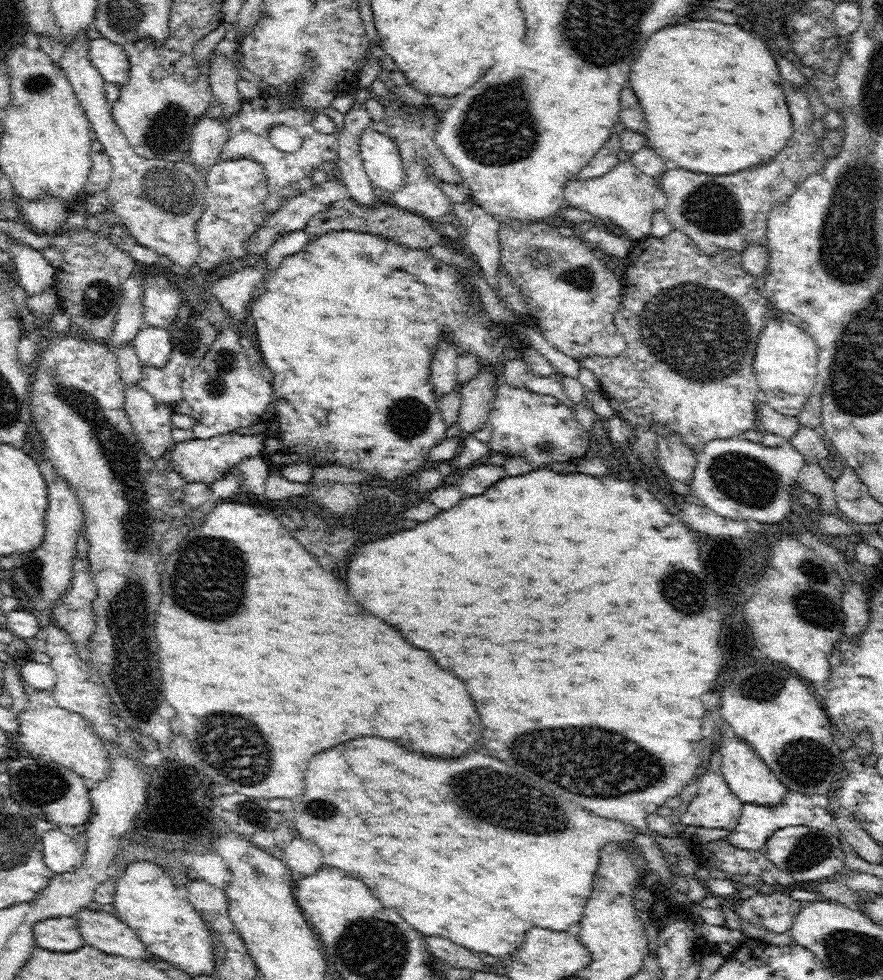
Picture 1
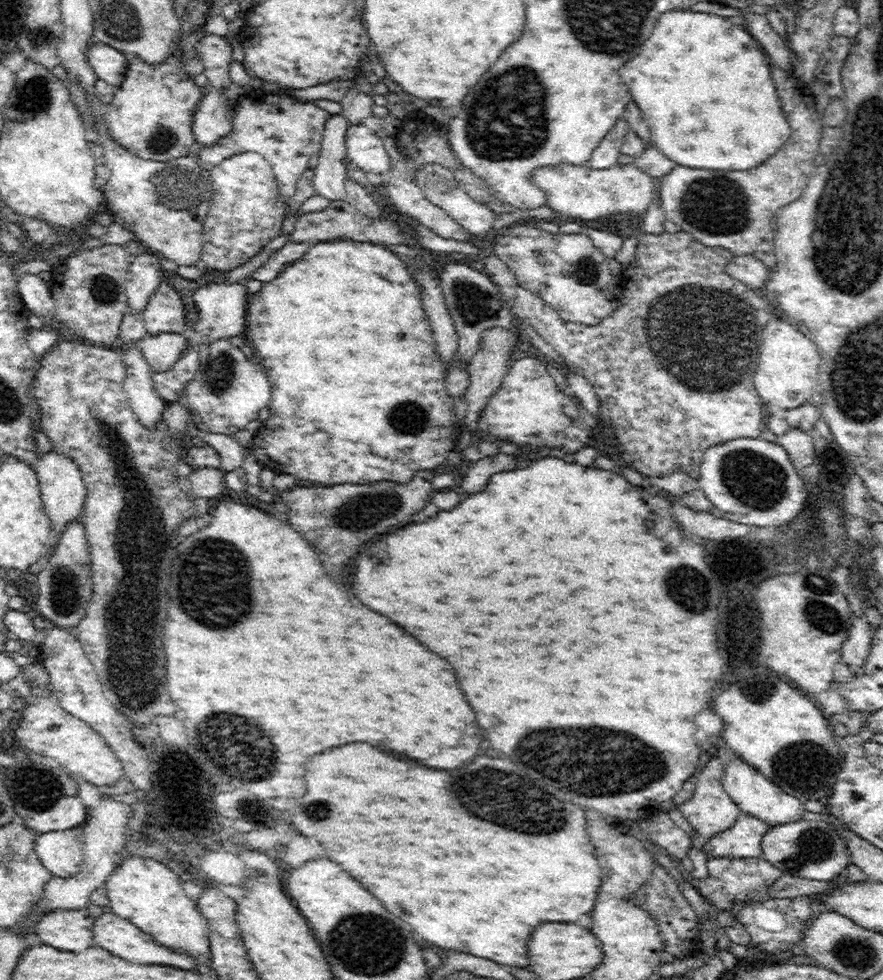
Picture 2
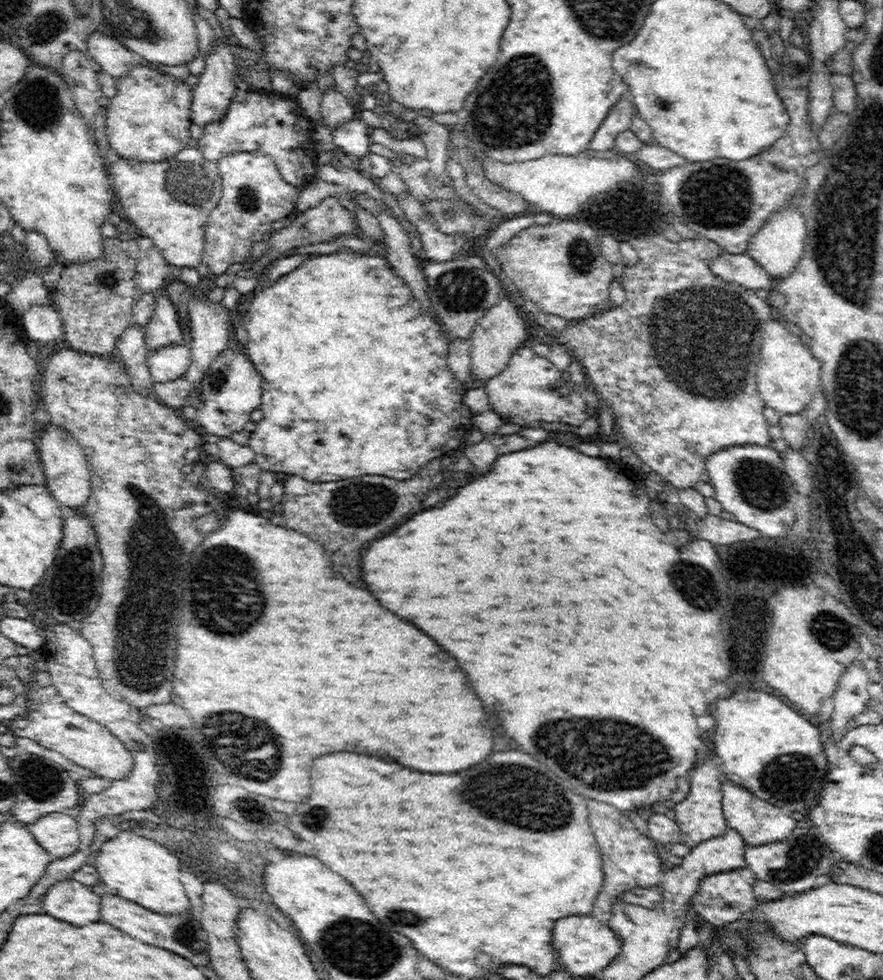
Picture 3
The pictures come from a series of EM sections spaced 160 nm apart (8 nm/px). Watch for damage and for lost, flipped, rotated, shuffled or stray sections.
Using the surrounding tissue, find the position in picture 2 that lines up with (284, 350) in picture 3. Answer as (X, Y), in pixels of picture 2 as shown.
(288, 345)

